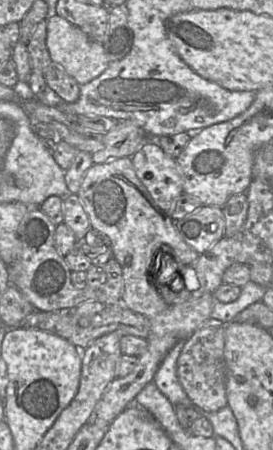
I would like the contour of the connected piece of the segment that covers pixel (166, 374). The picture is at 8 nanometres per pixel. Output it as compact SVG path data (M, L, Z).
M184 341L178 342L161 362L153 382L161 393L174 405L182 404L187 408L196 407L181 386L177 376L177 359Z

